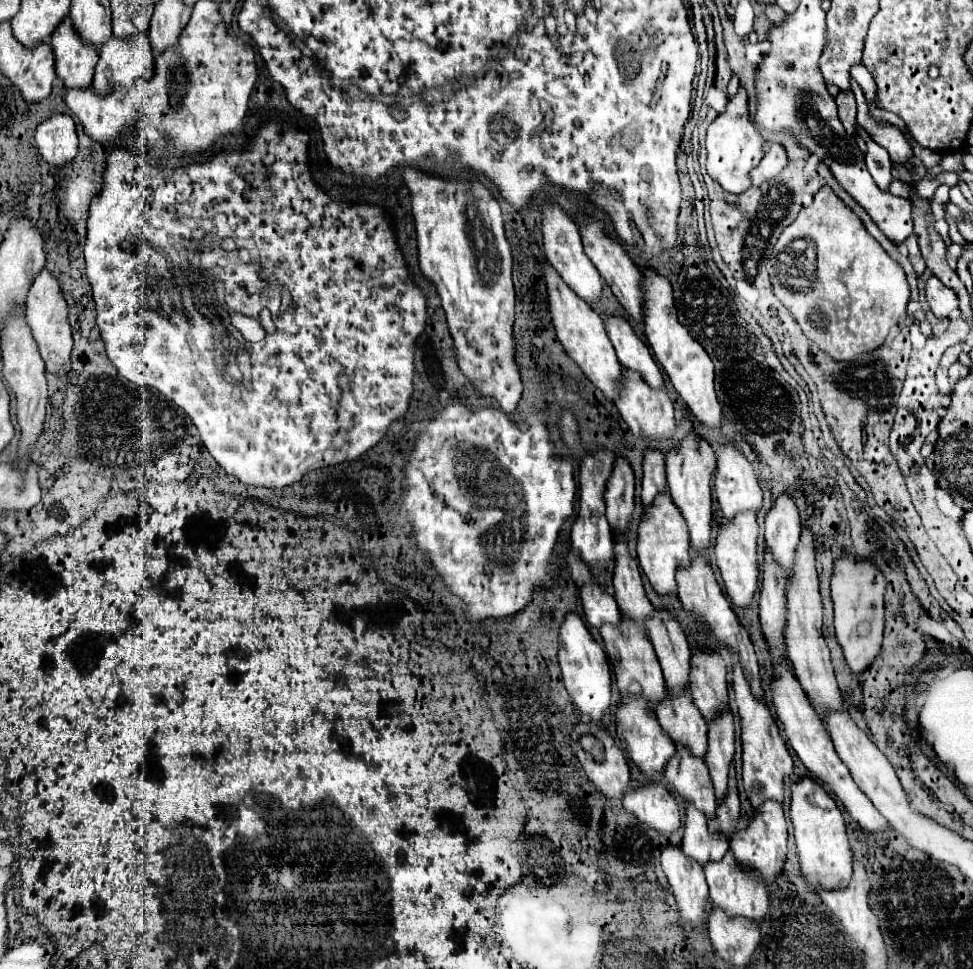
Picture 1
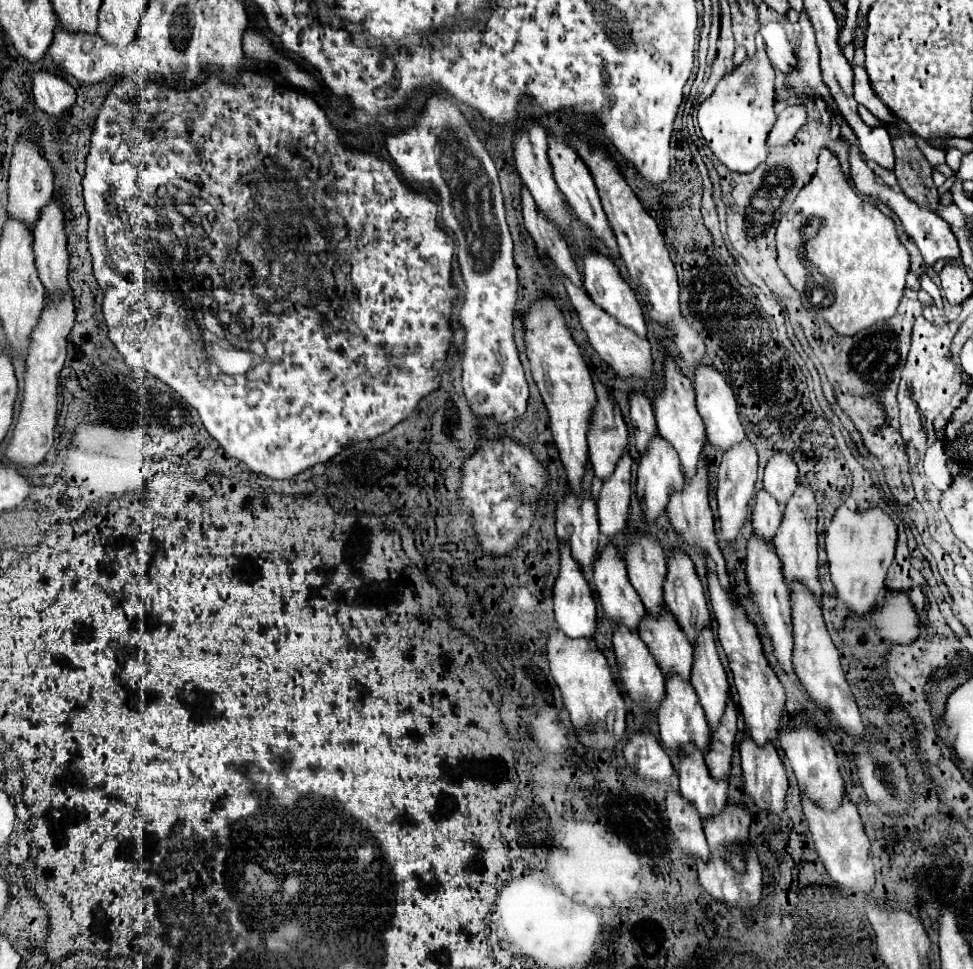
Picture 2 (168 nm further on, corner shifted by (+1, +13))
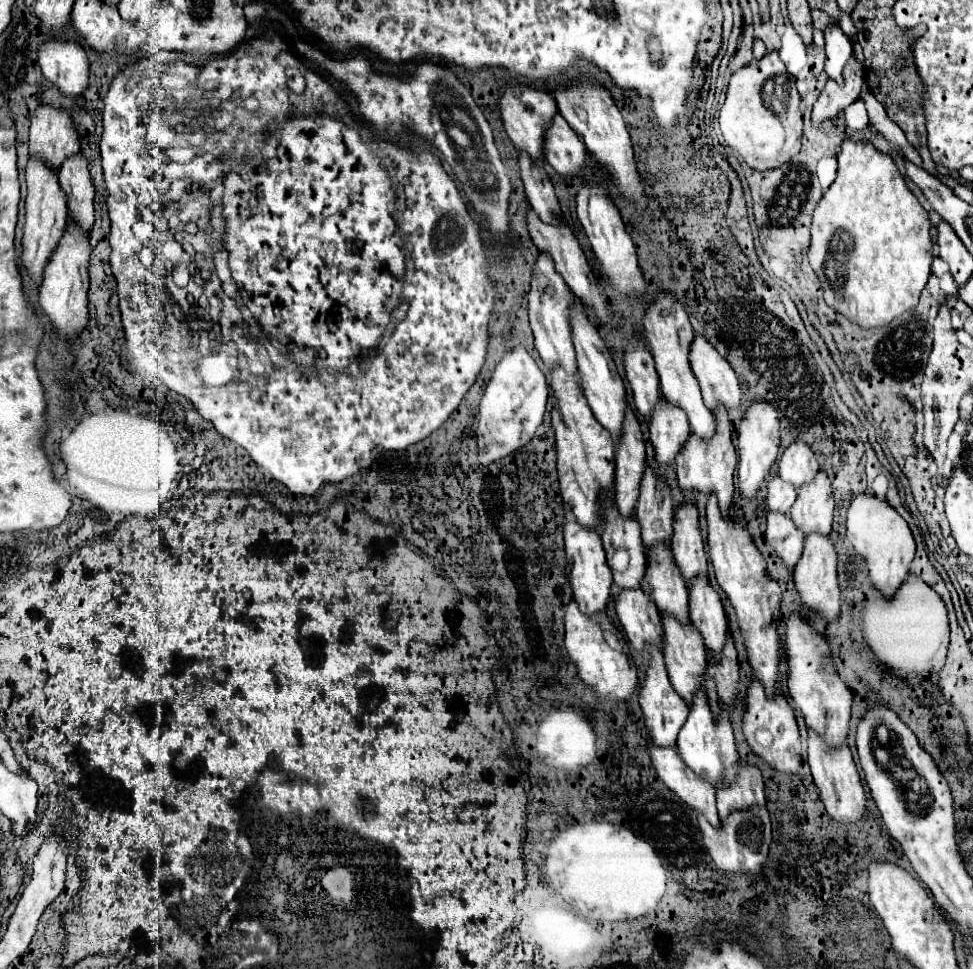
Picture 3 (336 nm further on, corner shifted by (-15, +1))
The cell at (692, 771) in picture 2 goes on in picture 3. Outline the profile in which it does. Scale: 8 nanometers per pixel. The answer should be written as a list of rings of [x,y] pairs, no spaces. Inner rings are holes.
[[[696,693],[696,697],[692,699],[692,705],[690,705],[690,713],[688,713],[688,719],[686,723],[682,725],[680,733],[678,733],[678,751],[684,759],[684,763],[688,767],[692,767],[696,773],[700,773],[708,783],[716,785],[718,781],[732,781],[734,775],[736,775],[736,763],[738,763],[738,751],[736,751],[736,745],[734,745],[734,735],[732,735],[732,727],[730,727],[730,715],[726,709],[720,709],[720,715],[716,717],[708,705],[708,699],[706,695],[702,693]]]

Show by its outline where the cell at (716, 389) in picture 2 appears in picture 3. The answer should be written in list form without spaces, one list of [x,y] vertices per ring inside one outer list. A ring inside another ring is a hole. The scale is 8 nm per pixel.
[[[694,333],[692,339],[690,365],[694,377],[700,383],[704,403],[710,411],[714,411],[718,403],[726,405],[726,409],[740,407],[740,385],[736,373],[716,351],[716,347],[700,333]]]

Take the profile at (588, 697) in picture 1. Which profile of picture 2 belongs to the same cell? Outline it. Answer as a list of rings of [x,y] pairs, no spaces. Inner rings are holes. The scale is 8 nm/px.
[[[560,545],[560,575],[554,585],[554,613],[558,629],[568,637],[584,637],[588,641],[594,641],[596,633],[596,605],[592,599],[590,585],[576,565],[576,561],[570,557],[570,551],[566,545]]]

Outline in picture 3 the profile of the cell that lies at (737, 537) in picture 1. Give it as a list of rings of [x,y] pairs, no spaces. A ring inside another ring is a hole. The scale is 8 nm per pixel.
[[[756,399],[742,415],[740,425],[738,425],[738,481],[740,481],[740,491],[746,497],[754,497],[770,471],[770,467],[776,463],[778,457],[778,445],[780,445],[780,419],[774,409],[764,399]]]

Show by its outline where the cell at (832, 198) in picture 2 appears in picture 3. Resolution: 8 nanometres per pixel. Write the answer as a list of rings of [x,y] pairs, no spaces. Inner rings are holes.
[[[850,141],[842,143],[838,153],[838,173],[830,189],[822,195],[818,207],[814,209],[812,219],[812,243],[810,243],[810,265],[818,273],[824,287],[824,299],[838,313],[848,317],[852,323],[858,323],[864,329],[888,325],[892,319],[904,311],[918,305],[920,293],[930,277],[930,217],[928,211],[918,203],[918,199],[908,189],[904,175],[898,171],[894,157],[880,153],[868,141]]]

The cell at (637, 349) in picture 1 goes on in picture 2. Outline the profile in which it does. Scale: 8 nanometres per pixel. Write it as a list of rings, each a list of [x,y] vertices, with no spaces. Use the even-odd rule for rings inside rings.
[[[590,255],[584,259],[584,287],[590,293],[590,299],[602,307],[610,317],[614,317],[620,325],[632,329],[638,337],[646,337],[646,325],[644,325],[644,315],[642,315],[642,307],[636,299],[634,289],[620,277],[618,267],[614,265],[612,259],[604,257],[604,255]]]

